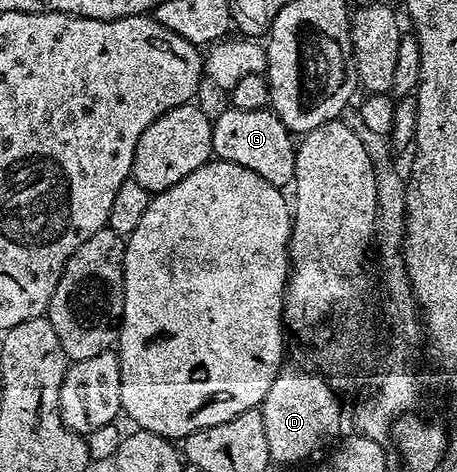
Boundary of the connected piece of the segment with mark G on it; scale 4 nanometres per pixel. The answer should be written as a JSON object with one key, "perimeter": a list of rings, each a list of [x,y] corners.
{"perimeter":[[[229,107],[212,120],[211,130],[211,151],[218,160],[237,163],[237,167],[249,167],[249,171],[253,171],[253,175],[261,175],[265,183],[287,187],[294,182],[297,145],[285,123],[281,123],[281,119],[270,108],[239,110]]]}

